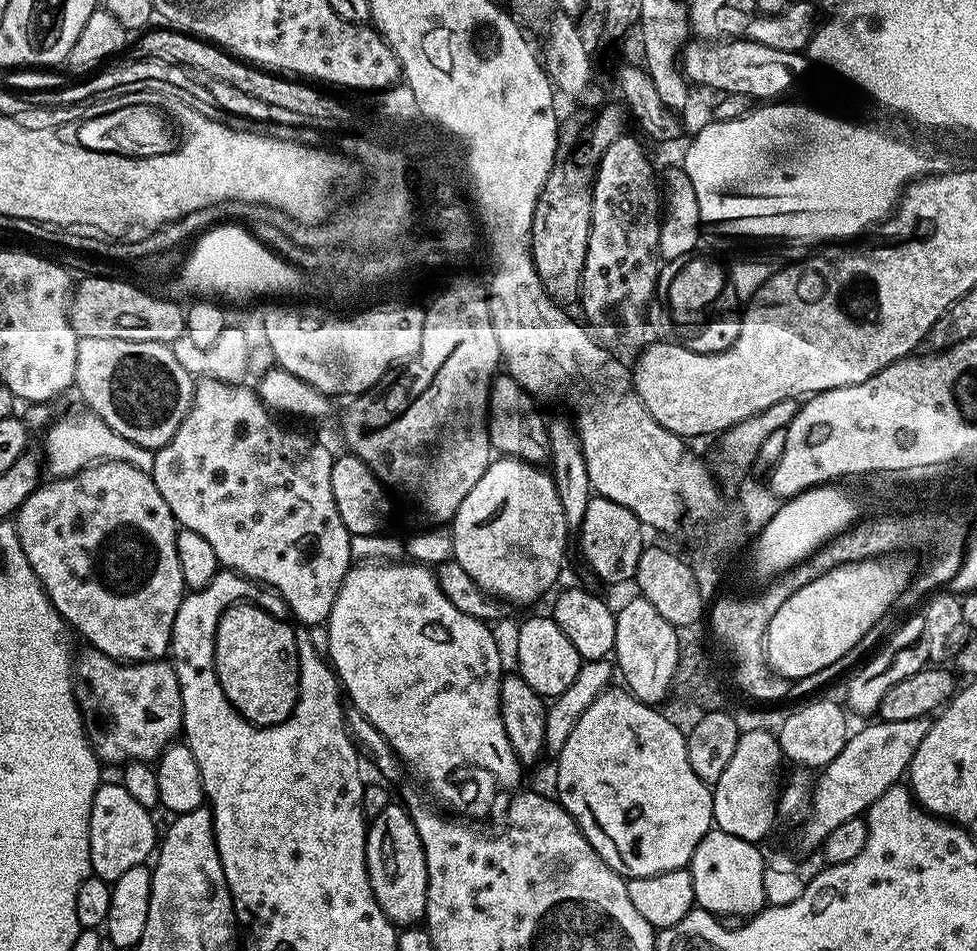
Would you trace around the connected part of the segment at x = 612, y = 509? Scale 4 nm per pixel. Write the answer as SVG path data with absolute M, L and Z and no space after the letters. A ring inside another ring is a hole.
M593 495L578 530L580 552L598 579L608 584L620 584L623 580L631 581L636 575L638 558L642 558L642 550L646 547L644 535L646 532L640 519L626 510L626 506L618 506L618 502L610 502L605 496Z

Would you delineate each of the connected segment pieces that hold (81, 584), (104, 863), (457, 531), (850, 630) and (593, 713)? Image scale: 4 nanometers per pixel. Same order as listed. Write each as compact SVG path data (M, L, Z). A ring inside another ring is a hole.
M101 460L72 476L49 479L22 502L14 523L26 562L75 635L77 632L91 647L121 662L158 660L169 655L174 618L186 589L178 567L178 525L149 473L121 460Z
M101 783L90 810L91 875L109 882L122 878L130 866L145 863L157 848L158 825L150 820L149 809L144 808L142 802L137 802L123 783Z
M501 455L488 465L486 474L474 482L474 490L462 498L456 515L450 521L453 534L452 555L492 596L498 596L509 605L530 604L544 596L556 584L564 568L564 547L568 544L570 529L562 502L558 502L558 490L552 481L551 471L539 464L519 460L517 456Z
M884 558L859 560L831 568L826 574L814 578L814 582L806 582L802 590L794 590L794 594L790 594L790 598L778 606L778 614L770 618L770 626L764 635L765 658L775 675L796 682L826 671L831 664L838 663L891 610L892 603L903 594L904 587L909 587L910 578L908 580L906 565L888 568L886 561Z
M609 686L604 689L604 692L598 694L598 698L594 698L594 702L590 702L586 714L582 714L582 718L578 718L574 730L570 730L570 738L566 738L566 742L559 748L557 756L560 757L556 760L555 799L574 818L574 822L582 830L582 834L588 839L590 846L594 846L594 850L600 855L602 862L606 862L606 866L610 866L610 870L614 870L618 875L633 880L666 874L670 870L679 868L688 868L698 842L702 842L705 834L712 831L714 827L712 788L704 784L702 778L698 778L698 774L694 774L694 769L690 767L688 738L685 729L683 727L680 729L674 721L667 720L660 711L659 707L643 704L623 687Z

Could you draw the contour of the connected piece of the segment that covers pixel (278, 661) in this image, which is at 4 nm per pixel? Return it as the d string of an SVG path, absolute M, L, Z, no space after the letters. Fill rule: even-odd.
M256 602L231 604L220 616L216 627L214 646L216 677L237 712L259 728L269 728L290 718L300 697L300 655L296 641L296 628L288 625L284 618L270 614Z

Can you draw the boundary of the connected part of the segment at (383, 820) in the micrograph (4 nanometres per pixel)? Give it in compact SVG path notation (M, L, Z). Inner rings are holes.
M389 802L382 814L371 817L367 829L368 877L378 906L382 906L386 918L397 926L419 925L425 919L424 911L428 905L428 871L422 838L418 838L418 830L407 808Z

